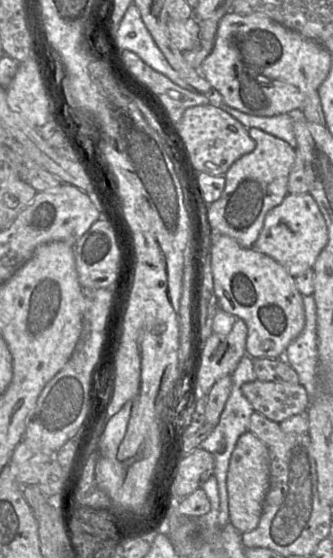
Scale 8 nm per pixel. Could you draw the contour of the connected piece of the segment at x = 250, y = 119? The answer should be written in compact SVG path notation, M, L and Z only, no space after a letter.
M211 95L206 96L211 105L226 111L248 129L261 129L266 133L286 141L294 149L298 146L293 130L293 117L290 114L285 113L269 117L249 115L227 106L224 102L215 102Z

